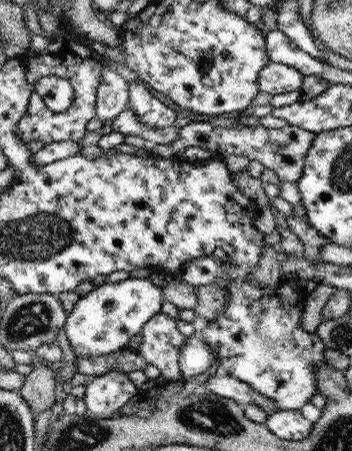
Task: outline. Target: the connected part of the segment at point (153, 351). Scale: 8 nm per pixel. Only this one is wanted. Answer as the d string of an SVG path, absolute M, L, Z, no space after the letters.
M159 312L144 325L144 340L137 351L133 350L133 354L141 356L147 364L159 368L161 376L168 381L183 380L178 351L183 348L186 337L176 325L174 319Z

